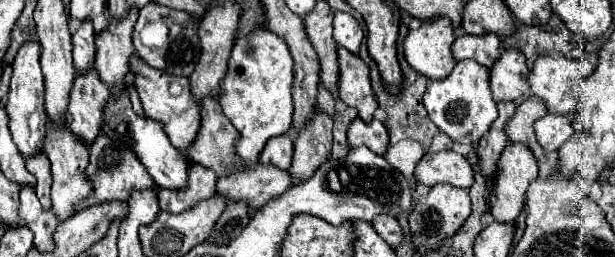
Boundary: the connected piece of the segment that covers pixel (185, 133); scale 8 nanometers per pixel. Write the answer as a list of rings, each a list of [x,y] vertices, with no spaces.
[[[136,56],[130,58],[130,72],[134,74],[134,88],[140,96],[142,106],[144,106],[144,114],[152,120],[162,122],[164,132],[168,134],[170,142],[182,154],[186,154],[188,148],[192,146],[194,136],[198,134],[198,128],[200,128],[200,108],[192,98],[188,78],[172,78],[172,74],[164,74],[164,70],[150,68],[148,64],[144,64]]]

